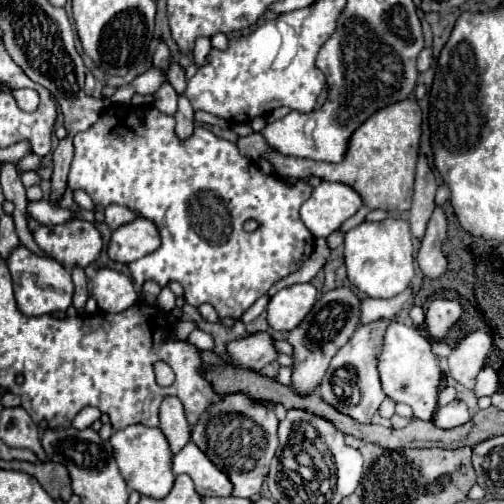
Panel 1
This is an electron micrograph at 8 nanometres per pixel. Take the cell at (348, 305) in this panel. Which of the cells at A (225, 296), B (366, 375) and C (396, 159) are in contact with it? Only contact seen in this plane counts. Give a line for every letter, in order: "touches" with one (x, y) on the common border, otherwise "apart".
A: apart
B: touches (334, 355)
C: apart

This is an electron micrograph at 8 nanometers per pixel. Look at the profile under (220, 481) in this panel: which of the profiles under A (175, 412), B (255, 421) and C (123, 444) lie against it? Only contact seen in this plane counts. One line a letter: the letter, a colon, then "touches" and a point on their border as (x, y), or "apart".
A: touches (183, 447)
B: touches (214, 464)
C: touches (172, 466)

